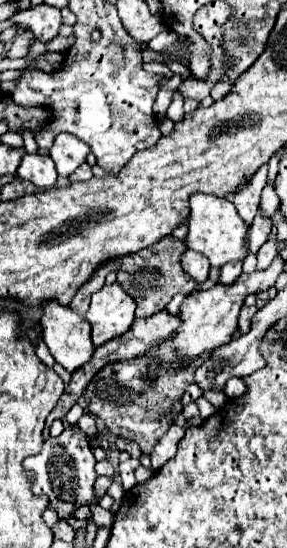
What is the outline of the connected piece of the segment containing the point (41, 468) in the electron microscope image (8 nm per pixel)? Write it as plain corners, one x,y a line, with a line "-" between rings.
70,424
64,428
64,432
56,438
48,438
44,442
44,448
34,458
28,458
24,462
26,470
32,470
36,474
34,492
48,496
50,506
56,510
60,520
68,522
74,518
74,512
80,506
92,506
98,504
98,496
94,492
94,482
98,478
96,474
96,458
90,448
88,436
80,430
78,424

